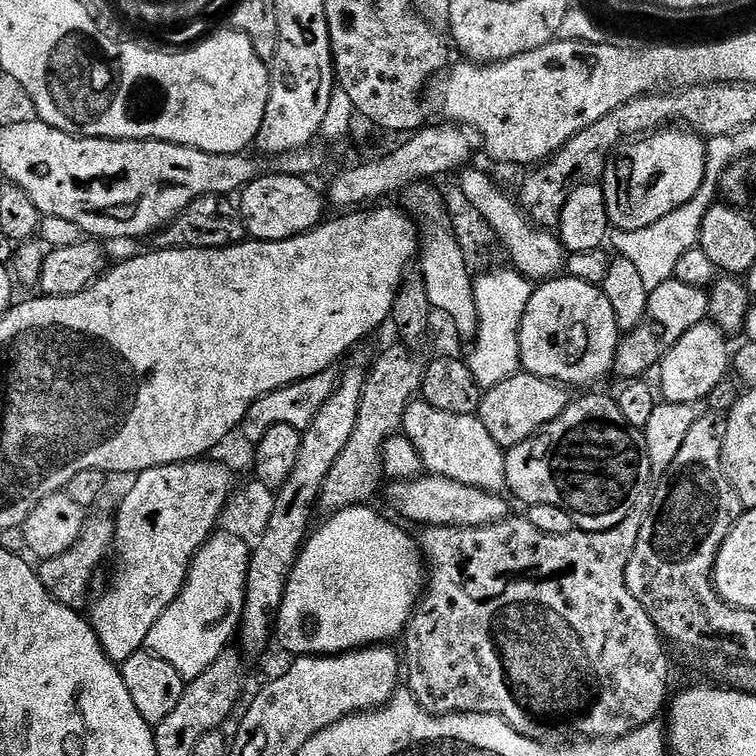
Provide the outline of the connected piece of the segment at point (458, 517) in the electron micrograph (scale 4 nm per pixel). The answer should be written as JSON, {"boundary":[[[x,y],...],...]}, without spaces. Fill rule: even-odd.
{"boundary":[[[425,475],[415,482],[403,485],[400,492],[400,512],[419,526],[459,526],[481,528],[484,524],[497,523],[509,515],[508,504],[500,494],[478,492],[461,484],[452,484],[434,476]]]}

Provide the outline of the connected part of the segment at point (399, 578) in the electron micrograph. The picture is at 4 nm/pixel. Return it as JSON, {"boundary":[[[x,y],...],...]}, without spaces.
{"boundary":[[[352,506],[332,516],[320,529],[309,535],[305,545],[300,549],[300,557],[296,559],[296,565],[292,567],[292,573],[288,579],[288,585],[282,598],[280,613],[274,625],[274,636],[288,652],[293,652],[293,657],[302,656],[342,656],[346,652],[355,652],[369,646],[384,646],[395,638],[403,637],[408,621],[411,619],[414,607],[412,608],[412,576],[408,573],[408,548],[404,545],[402,537],[396,533],[392,524],[387,524],[376,512],[371,512],[368,506]]]}

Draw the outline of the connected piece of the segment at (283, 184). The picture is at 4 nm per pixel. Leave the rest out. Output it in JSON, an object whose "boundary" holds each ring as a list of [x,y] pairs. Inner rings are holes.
{"boundary":[[[275,174],[276,176],[257,175],[256,179],[245,184],[238,193],[240,199],[239,223],[245,233],[254,240],[278,242],[311,232],[325,219],[324,204],[320,196],[302,176]]]}

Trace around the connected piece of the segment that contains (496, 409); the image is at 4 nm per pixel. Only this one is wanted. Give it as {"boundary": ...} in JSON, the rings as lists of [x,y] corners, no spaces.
{"boundary":[[[517,374],[481,395],[478,419],[490,438],[494,438],[500,448],[507,450],[518,446],[523,440],[529,440],[547,424],[560,419],[570,403],[570,396],[564,392],[567,391],[563,387],[539,380],[537,376]]]}

